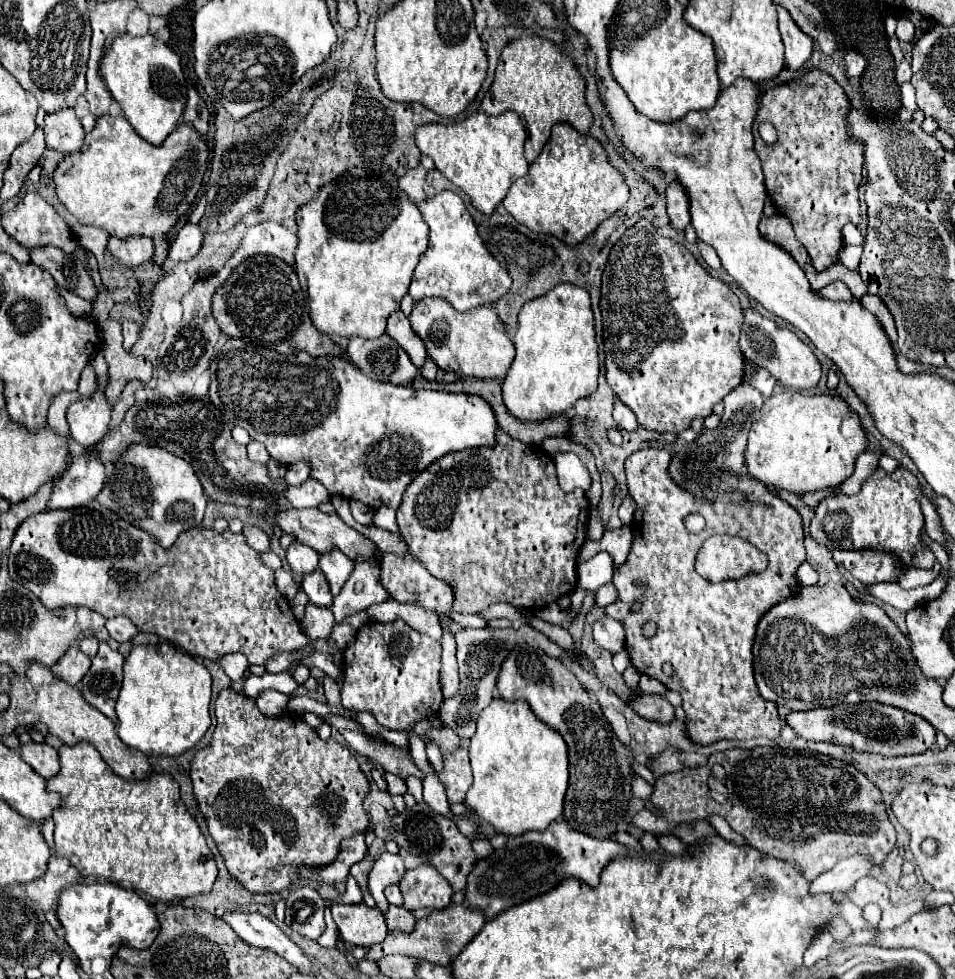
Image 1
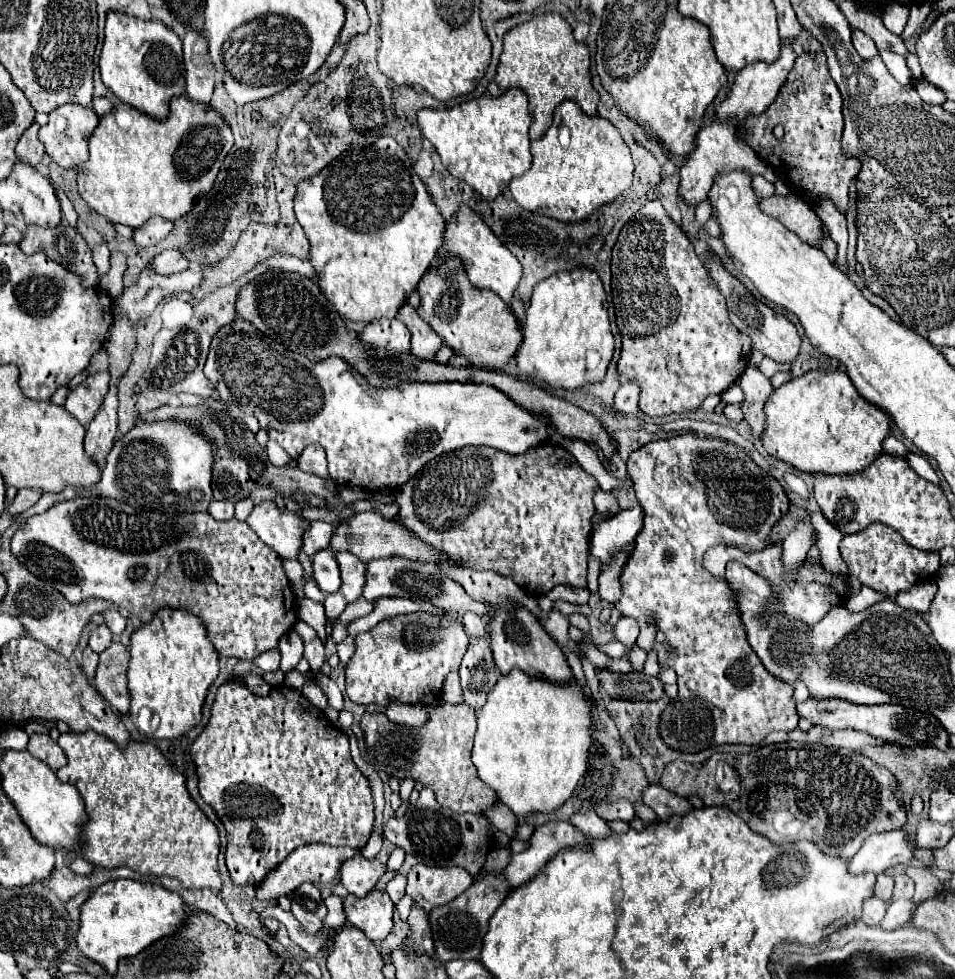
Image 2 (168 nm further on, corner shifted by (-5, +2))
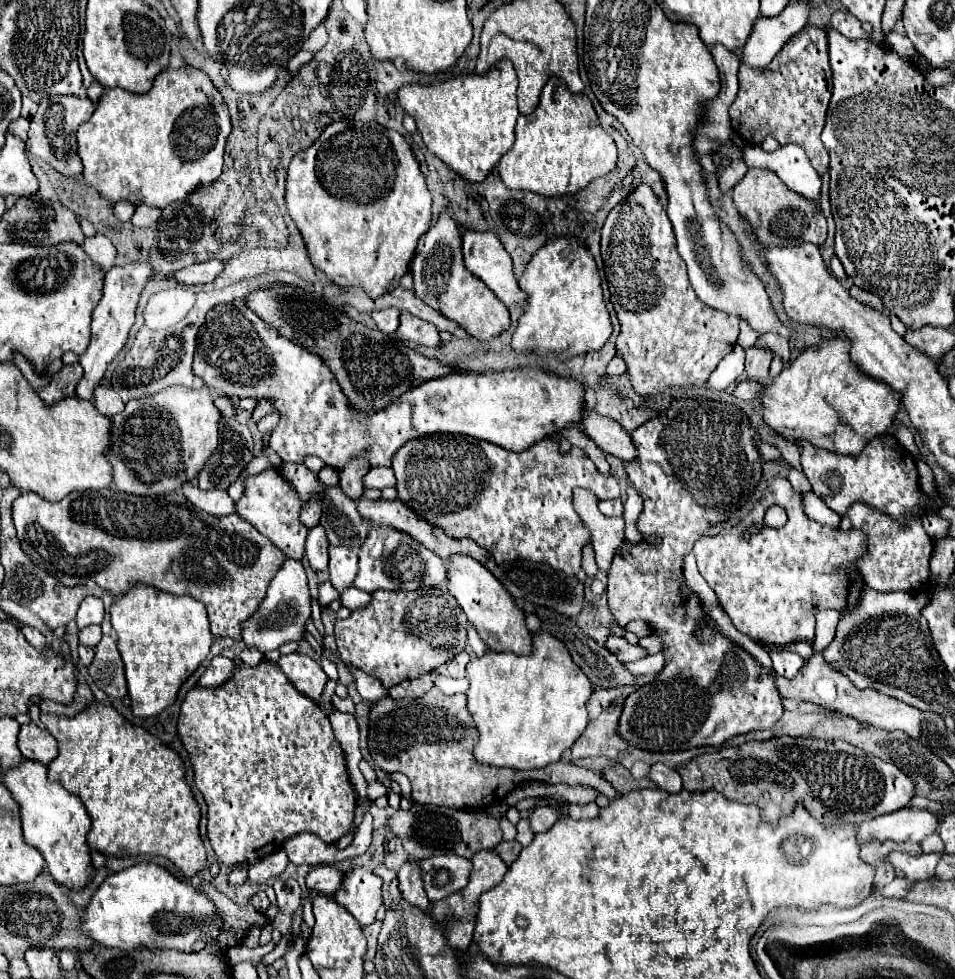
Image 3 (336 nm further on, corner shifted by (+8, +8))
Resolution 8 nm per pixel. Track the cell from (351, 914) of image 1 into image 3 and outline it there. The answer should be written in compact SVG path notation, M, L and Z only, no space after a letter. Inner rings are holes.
M354 867L346 873L342 887L334 893L338 905L342 905L362 927L376 921L376 911L382 905L382 879L364 867Z

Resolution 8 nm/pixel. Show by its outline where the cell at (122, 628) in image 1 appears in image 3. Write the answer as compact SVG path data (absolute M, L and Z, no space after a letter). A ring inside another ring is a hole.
M86 597L80 603L80 609L76 613L76 625L88 627L88 625L100 625L104 619L104 605L98 597Z

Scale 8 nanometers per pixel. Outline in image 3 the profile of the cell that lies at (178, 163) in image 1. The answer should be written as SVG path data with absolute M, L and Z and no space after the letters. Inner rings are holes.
M182 65L180 69L168 67L154 79L154 87L144 95L124 89L104 91L96 103L94 115L82 123L76 133L78 155L84 163L82 177L88 187L94 187L110 203L128 201L136 207L146 203L150 207L164 209L170 203L184 199L198 187L218 179L222 173L224 143L230 129L228 107L208 77L188 65Z

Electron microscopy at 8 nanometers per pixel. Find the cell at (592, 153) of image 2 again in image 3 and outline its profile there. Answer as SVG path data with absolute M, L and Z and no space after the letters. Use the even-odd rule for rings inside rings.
M550 77L546 87L542 89L540 103L536 111L528 117L520 115L516 125L516 141L512 151L508 151L500 163L498 173L508 189L514 191L532 191L536 195L552 197L552 195L570 195L582 191L596 177L608 175L616 167L616 145L612 137L602 129L600 119L592 107L592 101L586 95L574 95L568 91L566 83L558 77Z

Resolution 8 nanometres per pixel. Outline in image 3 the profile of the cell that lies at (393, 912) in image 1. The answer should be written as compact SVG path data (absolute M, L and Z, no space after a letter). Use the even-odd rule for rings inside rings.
M374 921L372 925L364 927L364 937L368 939L368 953L376 955L376 947L378 947L378 933L380 933L382 921Z

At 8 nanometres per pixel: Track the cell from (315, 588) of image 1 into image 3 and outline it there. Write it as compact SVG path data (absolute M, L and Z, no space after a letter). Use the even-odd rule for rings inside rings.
M316 525L308 531L306 539L306 557L310 561L310 567L320 573L328 569L328 539L322 525Z

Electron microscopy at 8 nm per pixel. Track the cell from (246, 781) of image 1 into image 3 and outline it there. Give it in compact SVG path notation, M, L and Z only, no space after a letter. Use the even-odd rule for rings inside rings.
M278 665L238 667L234 677L228 679L226 683L222 683L220 687L194 687L182 703L182 711L180 711L180 719L178 719L178 737L190 755L190 763L194 769L194 783L200 789L200 793L204 795L204 801L208 805L208 839L210 839L210 845L212 845L220 865L224 865L224 867L252 865L262 857L266 847L270 847L270 845L282 847L286 839L290 839L298 833L304 833L304 831L318 835L326 843L336 843L340 837L354 831L356 797L354 797L354 789L352 789L348 773L346 773L344 753L342 753L338 741L334 739L330 721L312 699L304 697L302 693L298 693L292 687L292 683L286 679L286 675L280 671Z

